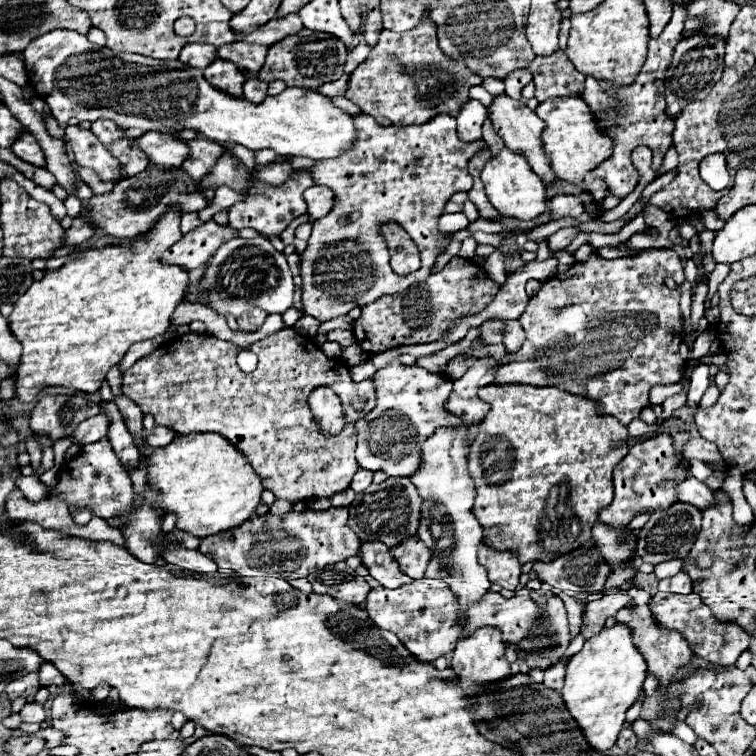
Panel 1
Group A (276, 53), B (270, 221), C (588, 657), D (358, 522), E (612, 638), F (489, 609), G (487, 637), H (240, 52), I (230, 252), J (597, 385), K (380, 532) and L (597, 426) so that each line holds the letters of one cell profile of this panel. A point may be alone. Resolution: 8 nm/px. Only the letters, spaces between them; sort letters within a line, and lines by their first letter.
A
B
C E
D K
F
G
H
I
J
L

